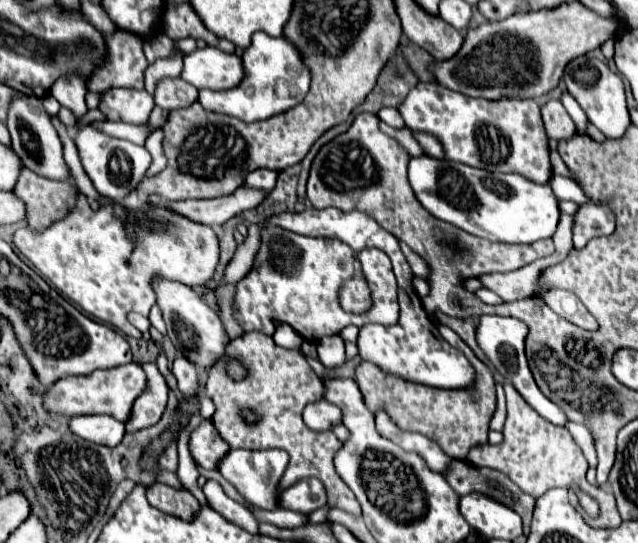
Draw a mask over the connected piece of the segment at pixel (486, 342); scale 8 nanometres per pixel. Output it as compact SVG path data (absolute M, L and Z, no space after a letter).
M480 316L478 326L476 326L476 342L482 348L482 352L488 356L488 360L492 362L492 366L504 376L506 382L510 382L518 394L538 412L542 414L546 420L554 422L556 426L564 426L566 424L566 414L562 414L562 410L558 406L554 406L554 402L550 402L536 386L530 368L528 368L528 360L524 354L524 338L528 334L528 326L518 320L518 318L504 318L504 316Z

